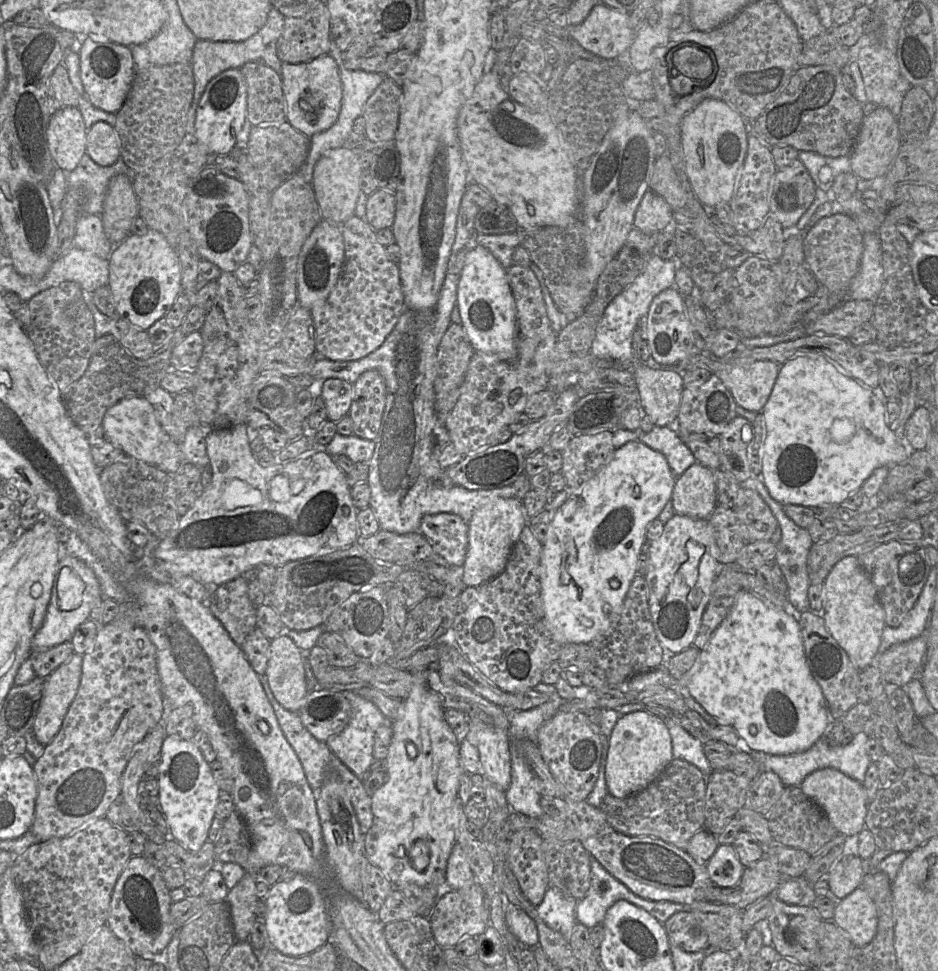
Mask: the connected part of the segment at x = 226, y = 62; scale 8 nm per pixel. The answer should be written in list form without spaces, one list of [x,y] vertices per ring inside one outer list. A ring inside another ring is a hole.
[[[271,8],[268,18],[264,26],[250,38],[239,42],[222,42],[210,40],[197,40],[193,49],[191,60],[192,70],[194,74],[195,86],[192,105],[195,105],[195,118],[198,102],[209,81],[220,73],[238,68],[240,69],[248,62],[260,62],[271,67],[281,75],[283,62],[277,54],[277,42],[281,36],[284,25],[285,16],[277,9]]]

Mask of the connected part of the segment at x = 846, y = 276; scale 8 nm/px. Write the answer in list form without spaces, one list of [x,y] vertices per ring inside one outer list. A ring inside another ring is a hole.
[[[840,211],[820,219],[804,233],[803,252],[806,265],[823,288],[828,291],[847,291],[858,272],[863,253],[863,233],[853,217]]]

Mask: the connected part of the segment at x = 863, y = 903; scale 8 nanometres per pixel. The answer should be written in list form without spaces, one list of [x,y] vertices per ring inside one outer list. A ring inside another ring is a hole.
[[[862,887],[835,906],[832,920],[855,947],[868,945],[876,935],[878,918],[874,902]]]

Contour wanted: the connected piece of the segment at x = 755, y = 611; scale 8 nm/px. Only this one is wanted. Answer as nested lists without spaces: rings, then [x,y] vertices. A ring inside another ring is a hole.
[[[745,590],[737,594],[728,614],[713,632],[706,647],[701,649],[697,669],[692,668],[682,678],[675,679],[664,663],[663,668],[633,676],[621,686],[621,690],[624,694],[640,692],[654,685],[663,685],[684,698],[692,696],[718,723],[732,726],[752,751],[769,755],[789,755],[809,749],[826,734],[832,720],[822,690],[807,664],[797,615],[768,607]],[[750,725],[758,729],[754,736],[749,733]]]

